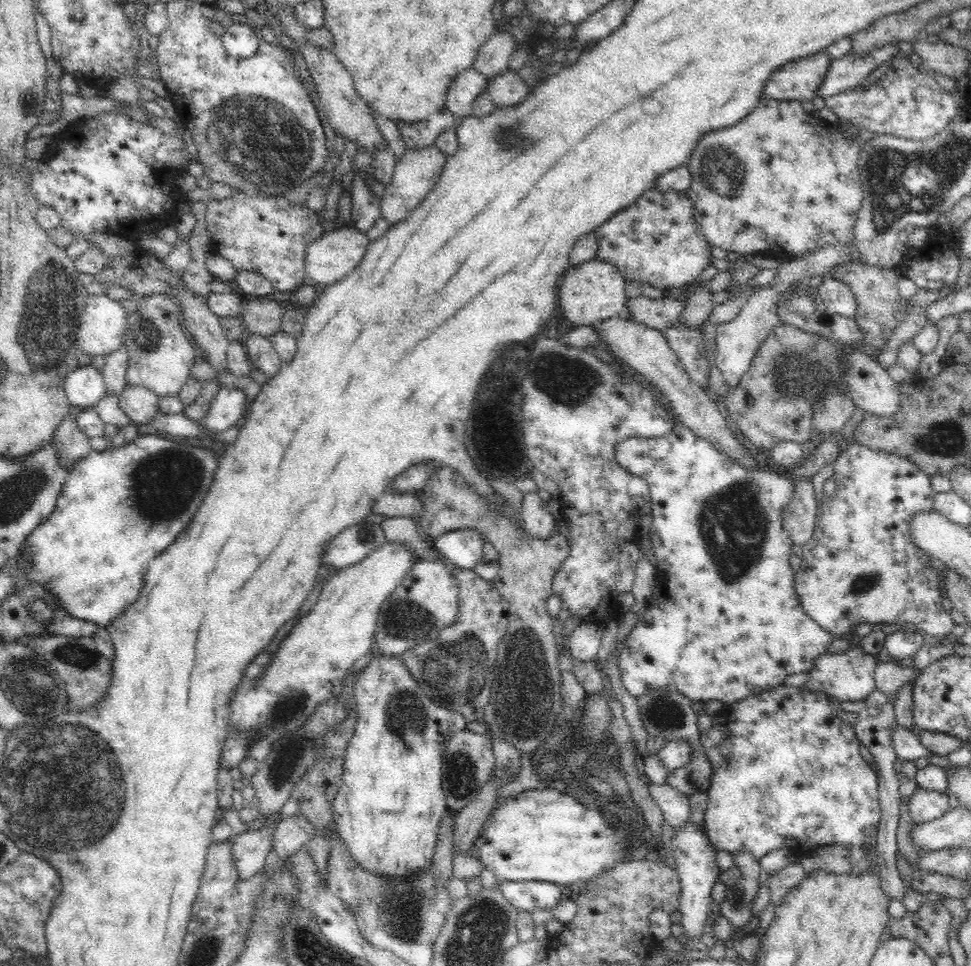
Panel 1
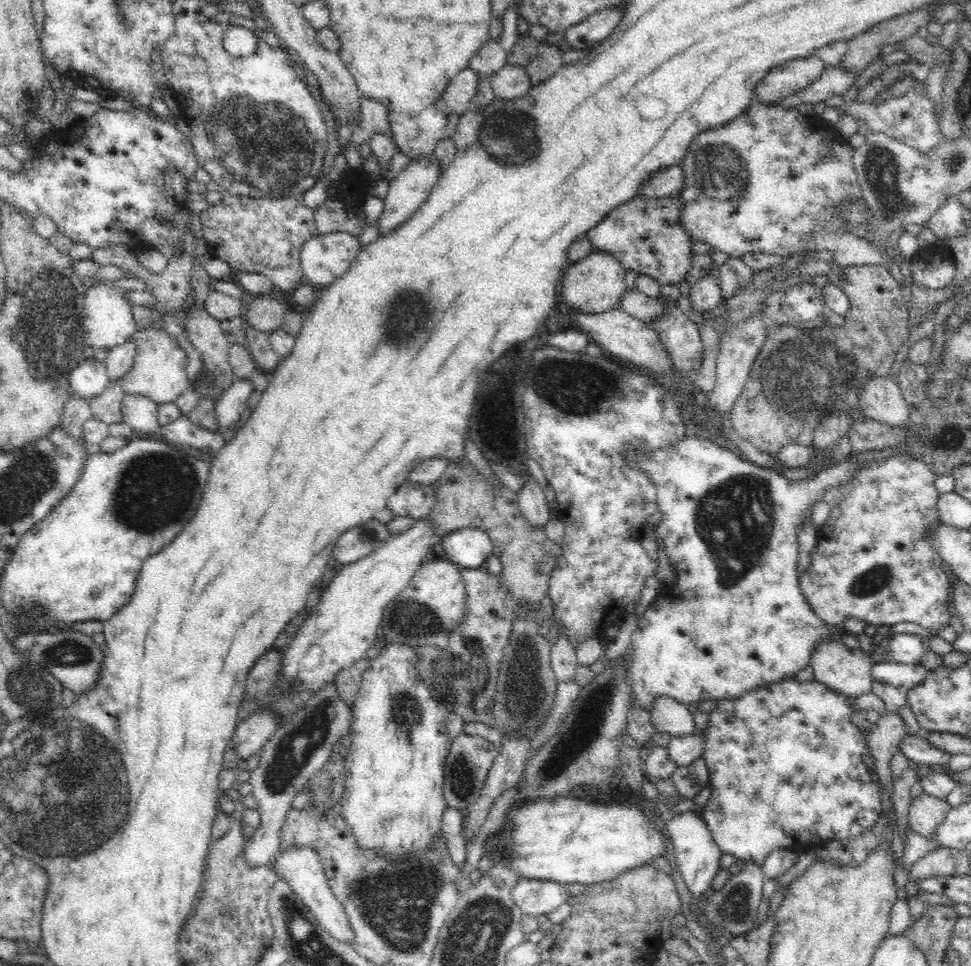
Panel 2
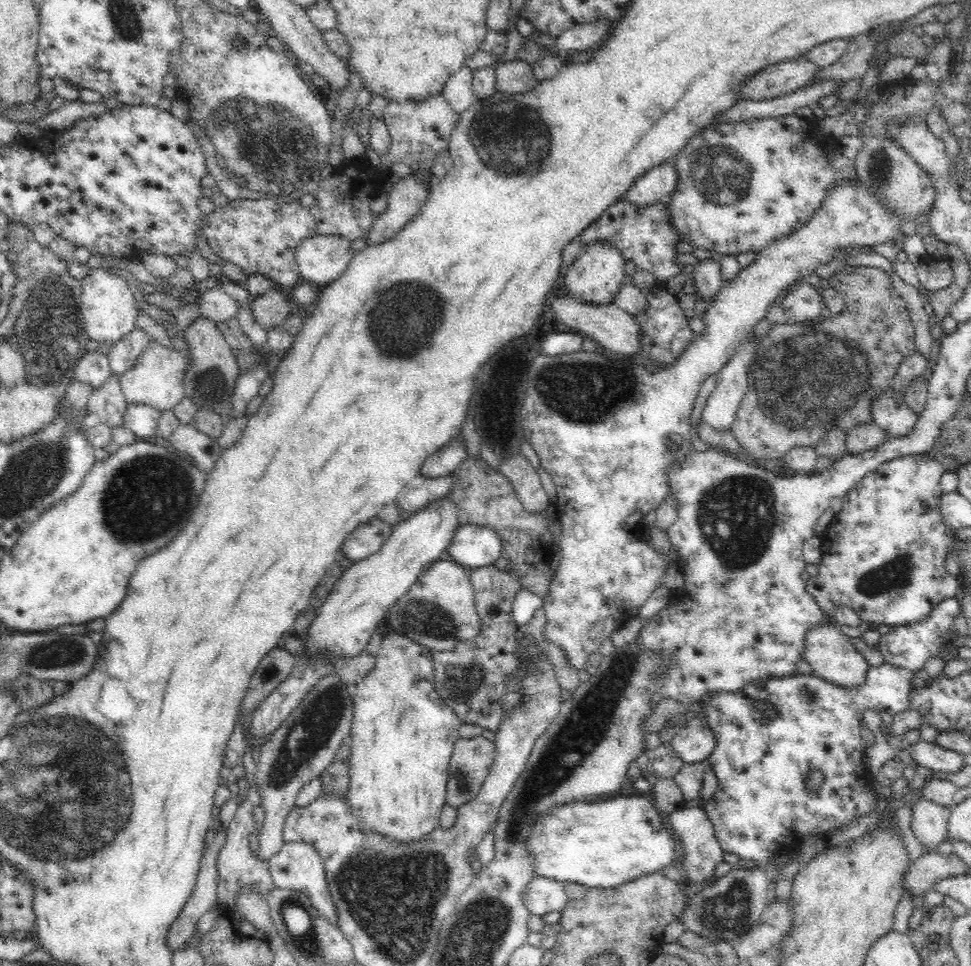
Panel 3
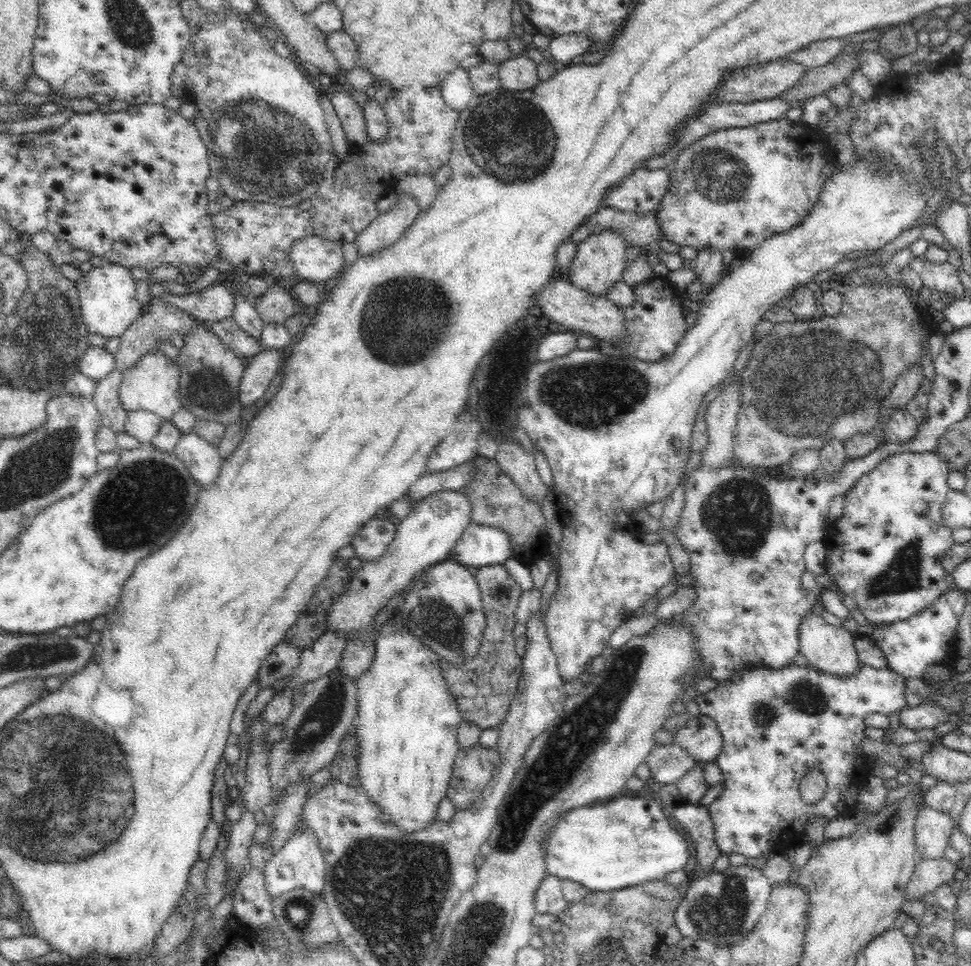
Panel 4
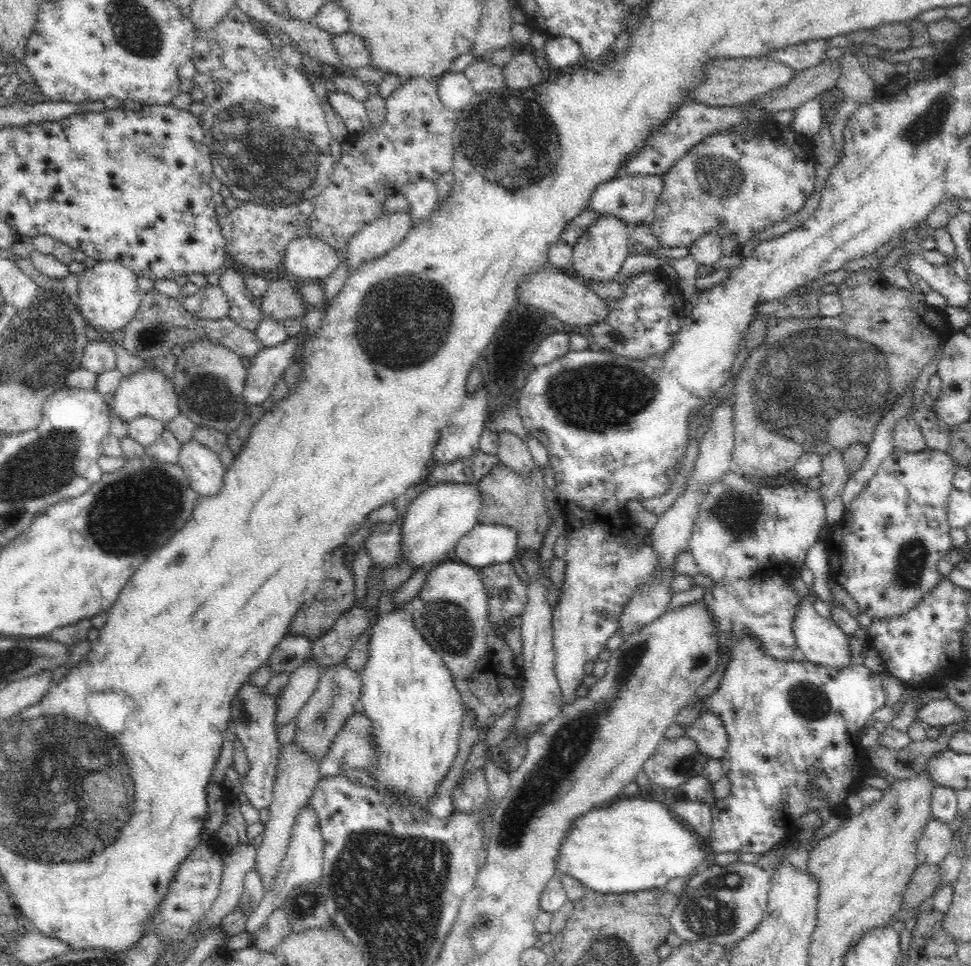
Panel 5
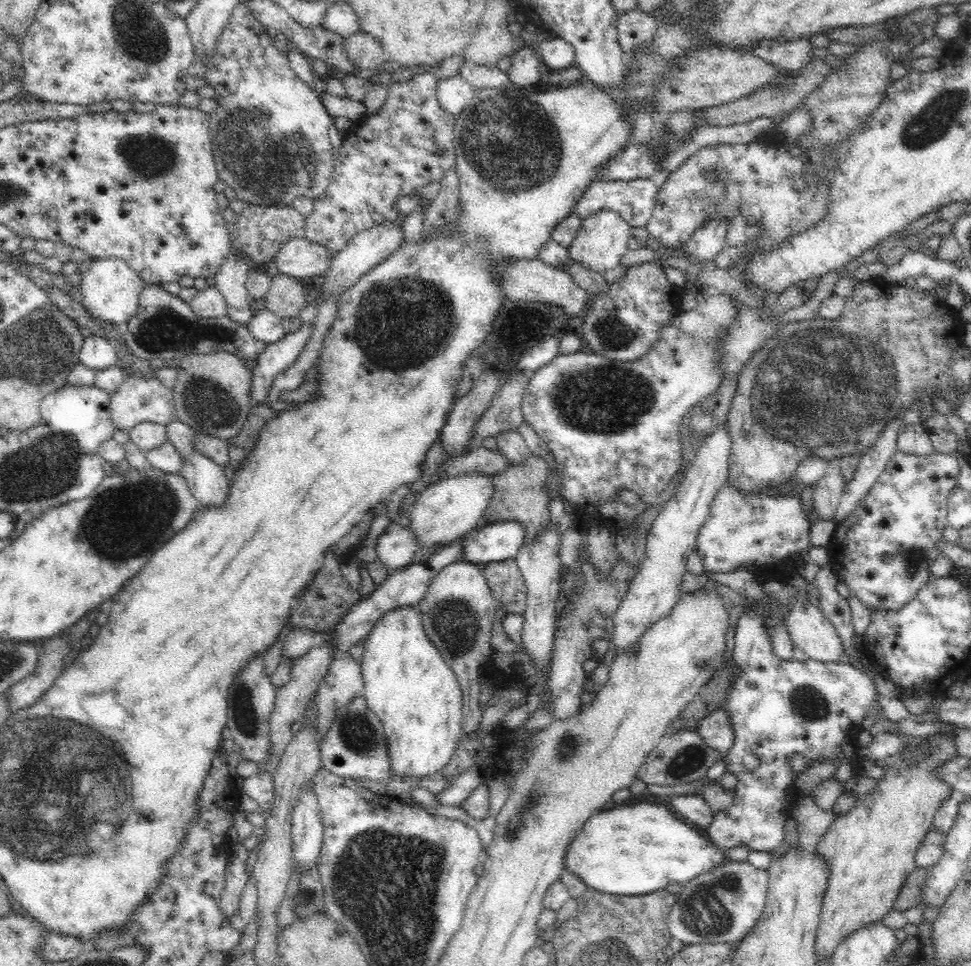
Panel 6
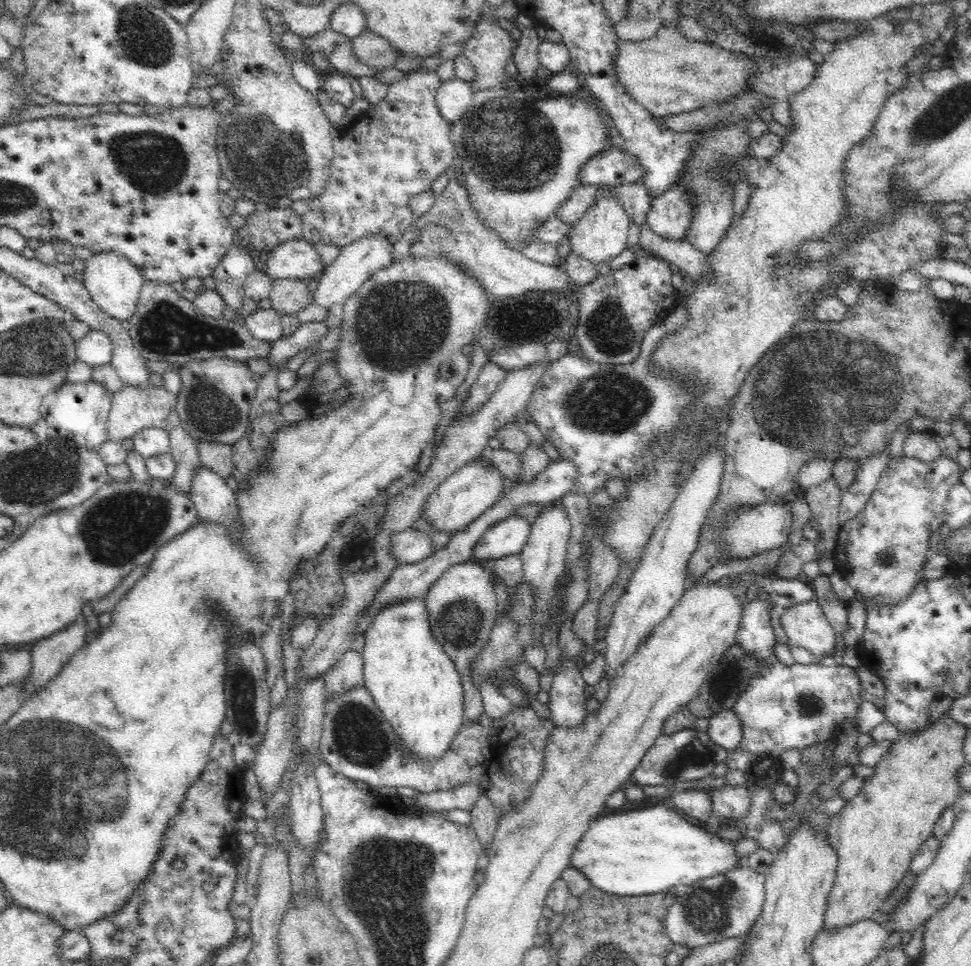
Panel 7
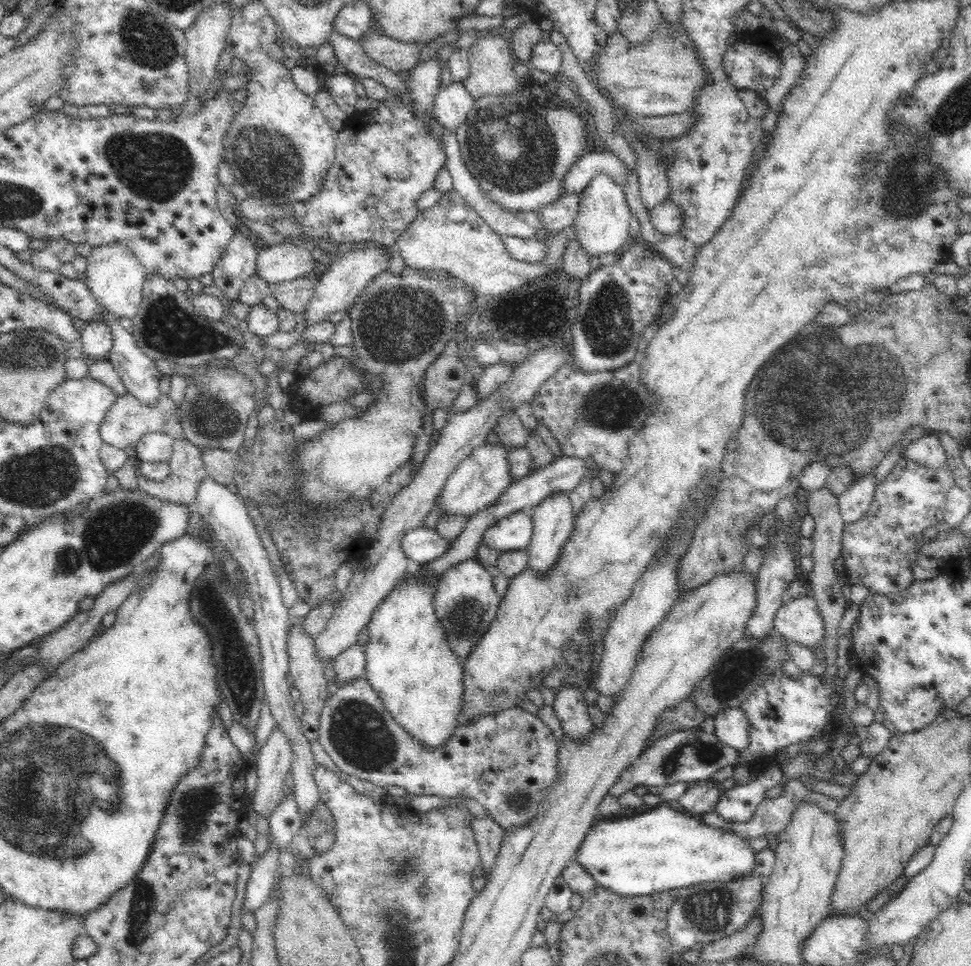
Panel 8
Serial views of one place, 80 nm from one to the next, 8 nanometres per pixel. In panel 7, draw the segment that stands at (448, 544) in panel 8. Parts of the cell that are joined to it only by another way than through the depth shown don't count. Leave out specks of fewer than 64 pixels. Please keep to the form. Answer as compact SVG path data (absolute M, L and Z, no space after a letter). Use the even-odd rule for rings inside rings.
M413 528L394 534L392 544L392 551L402 564L422 562L434 554L430 534Z

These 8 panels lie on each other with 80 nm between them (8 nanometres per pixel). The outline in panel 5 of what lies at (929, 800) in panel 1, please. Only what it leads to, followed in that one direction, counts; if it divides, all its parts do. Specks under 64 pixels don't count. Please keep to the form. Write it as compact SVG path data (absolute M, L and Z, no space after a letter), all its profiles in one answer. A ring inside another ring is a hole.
M932 816L927 820L921 837L918 839L916 860L918 865L939 864L950 850L950 838L952 838L951 825Z

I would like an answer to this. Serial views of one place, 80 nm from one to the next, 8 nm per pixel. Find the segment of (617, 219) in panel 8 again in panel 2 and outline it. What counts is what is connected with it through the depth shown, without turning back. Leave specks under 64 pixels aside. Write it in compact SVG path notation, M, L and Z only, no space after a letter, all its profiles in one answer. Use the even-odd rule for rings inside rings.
M590 250L580 260L568 264L562 277L562 298L569 310L576 312L606 312L610 308L619 308L618 302L626 290L624 283L625 268L609 252Z

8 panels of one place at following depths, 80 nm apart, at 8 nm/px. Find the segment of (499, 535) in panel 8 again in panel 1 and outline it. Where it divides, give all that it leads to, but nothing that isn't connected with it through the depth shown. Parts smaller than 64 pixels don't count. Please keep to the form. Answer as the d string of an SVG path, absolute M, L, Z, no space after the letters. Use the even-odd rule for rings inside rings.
M464 528L446 532L435 538L434 549L448 564L460 569L474 569L484 556L485 537L475 529Z

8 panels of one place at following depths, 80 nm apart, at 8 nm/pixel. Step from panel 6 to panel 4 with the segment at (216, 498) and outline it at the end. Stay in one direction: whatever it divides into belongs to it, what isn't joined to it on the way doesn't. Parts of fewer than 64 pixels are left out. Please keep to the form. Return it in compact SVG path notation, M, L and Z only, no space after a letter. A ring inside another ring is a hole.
M193 430L181 434L174 455L184 462L190 477L198 483L200 490L216 482L223 459L216 447L209 445Z

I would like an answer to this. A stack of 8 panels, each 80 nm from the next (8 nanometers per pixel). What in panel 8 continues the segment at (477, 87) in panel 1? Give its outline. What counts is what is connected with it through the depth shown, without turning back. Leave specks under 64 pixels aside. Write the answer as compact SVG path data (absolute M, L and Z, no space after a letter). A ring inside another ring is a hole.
M453 82L450 86L439 88L435 96L433 116L443 128L455 134L457 129L466 122L474 104L475 100L462 82Z

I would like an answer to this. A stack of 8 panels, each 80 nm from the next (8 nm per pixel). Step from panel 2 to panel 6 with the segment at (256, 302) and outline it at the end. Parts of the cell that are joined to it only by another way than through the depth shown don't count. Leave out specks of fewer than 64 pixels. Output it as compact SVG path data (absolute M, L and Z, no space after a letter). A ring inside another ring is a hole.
M278 273L271 278L269 291L265 296L265 309L284 318L298 317L309 301L305 281Z

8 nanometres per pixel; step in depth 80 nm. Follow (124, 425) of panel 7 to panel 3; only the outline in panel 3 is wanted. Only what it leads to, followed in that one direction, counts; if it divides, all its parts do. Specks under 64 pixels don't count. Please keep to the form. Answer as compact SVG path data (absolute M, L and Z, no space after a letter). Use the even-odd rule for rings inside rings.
M152 340L137 358L136 364L119 375L126 404L144 404L154 407L160 414L170 411L184 398L186 359L180 350L168 349Z

